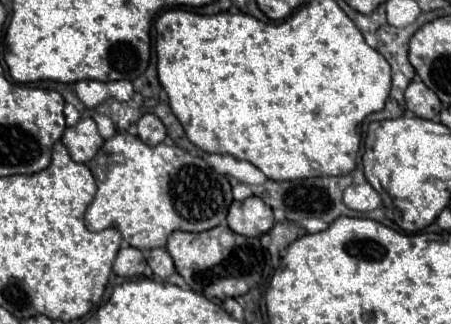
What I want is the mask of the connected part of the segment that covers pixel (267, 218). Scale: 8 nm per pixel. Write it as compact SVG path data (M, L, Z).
M247 197L245 201L233 201L227 213L227 225L237 235L261 237L273 225L273 211L259 197Z

